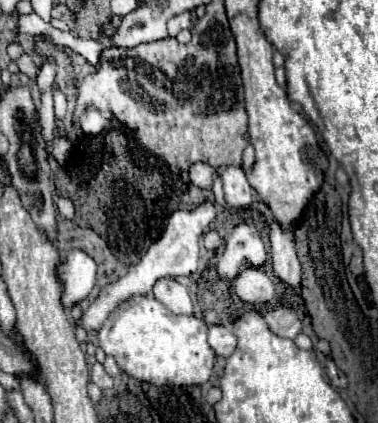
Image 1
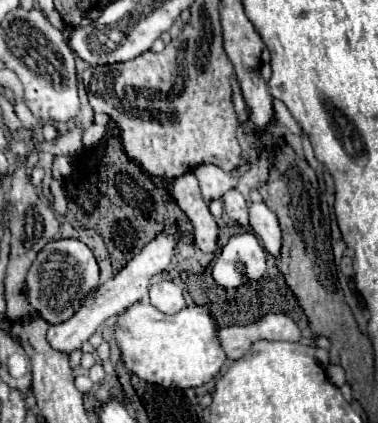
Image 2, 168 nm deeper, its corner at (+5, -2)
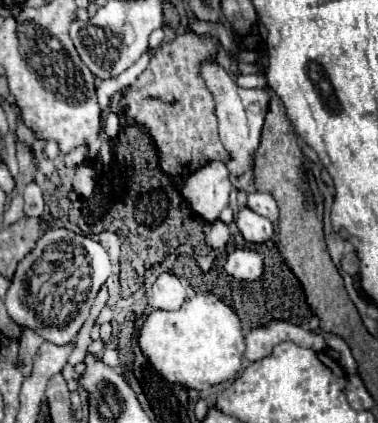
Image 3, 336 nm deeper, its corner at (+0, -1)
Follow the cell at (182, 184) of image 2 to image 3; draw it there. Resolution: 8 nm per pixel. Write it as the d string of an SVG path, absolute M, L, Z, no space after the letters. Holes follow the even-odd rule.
M214 221L210 223L210 229L206 233L206 243L210 249L224 249L226 243L230 239L230 231L228 225L224 225L222 221Z

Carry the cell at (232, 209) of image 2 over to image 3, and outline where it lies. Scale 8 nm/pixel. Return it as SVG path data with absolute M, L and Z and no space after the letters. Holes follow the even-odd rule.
M240 207L236 225L238 225L240 233L244 235L244 239L250 243L264 243L266 239L274 237L272 223L266 217L254 213L250 207Z

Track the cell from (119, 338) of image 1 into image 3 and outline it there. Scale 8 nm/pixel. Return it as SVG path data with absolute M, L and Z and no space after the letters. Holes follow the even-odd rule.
M212 293L196 295L176 311L152 309L140 329L138 345L152 369L166 381L188 389L208 389L234 379L244 355L244 335L238 315Z

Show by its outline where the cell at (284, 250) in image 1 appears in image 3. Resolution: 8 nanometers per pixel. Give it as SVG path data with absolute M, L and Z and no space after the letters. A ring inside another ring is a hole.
M252 193L252 195L248 195L248 207L252 211L256 211L258 215L270 219L274 227L278 225L278 207L276 207L276 201L274 201L272 195L268 195L268 193Z

